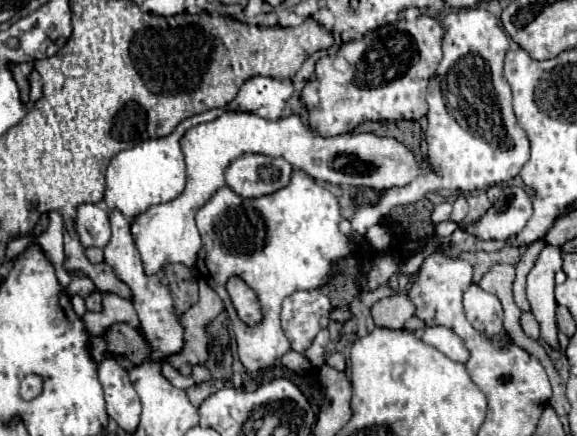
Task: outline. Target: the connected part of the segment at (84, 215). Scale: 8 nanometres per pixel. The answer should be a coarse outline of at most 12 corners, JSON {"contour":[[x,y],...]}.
{"contour":[[80,205],[76,229],[84,247],[110,241],[108,213]]}

